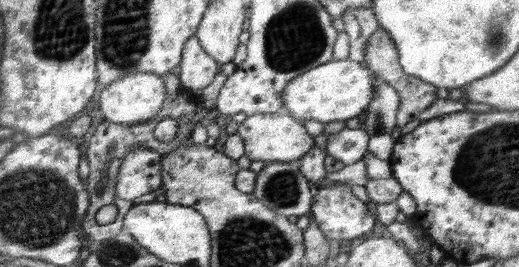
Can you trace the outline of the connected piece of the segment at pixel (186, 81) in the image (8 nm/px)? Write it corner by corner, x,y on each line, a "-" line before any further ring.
191,37
182,49
182,63
179,64
179,81
182,87
203,90
219,73
217,60
211,57
197,37

